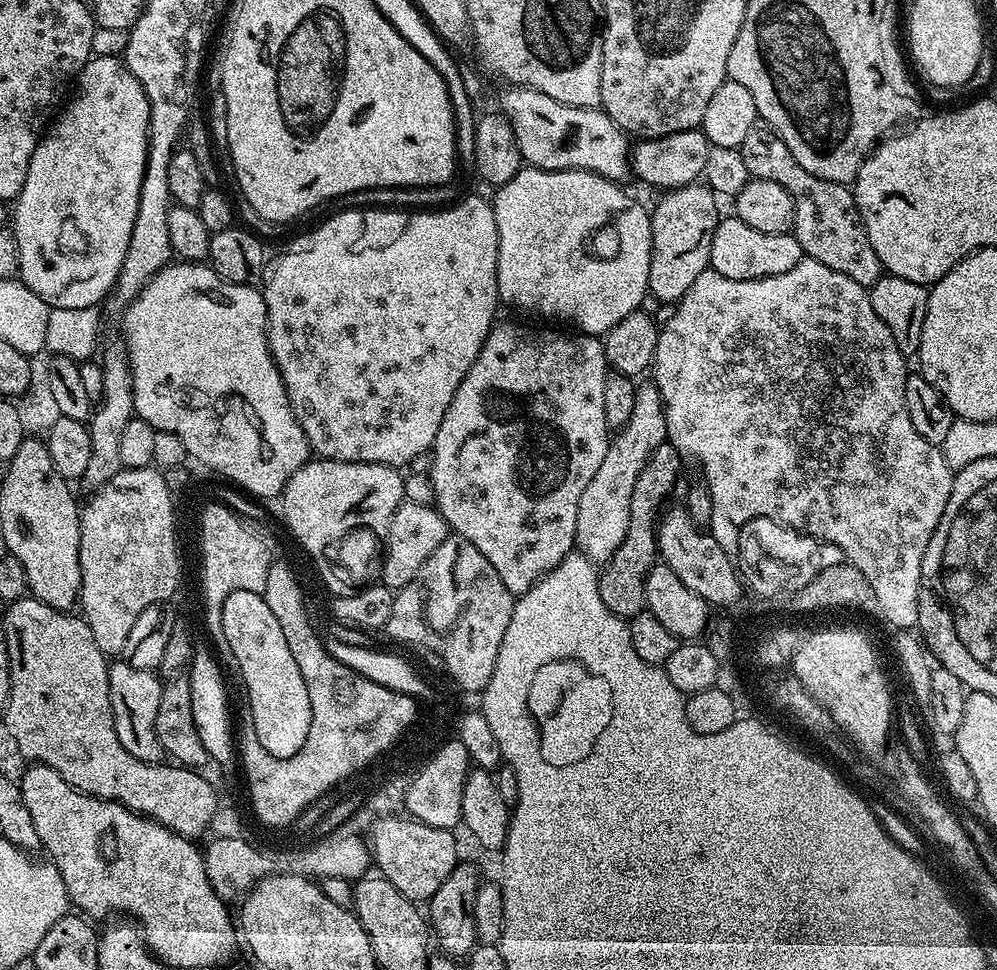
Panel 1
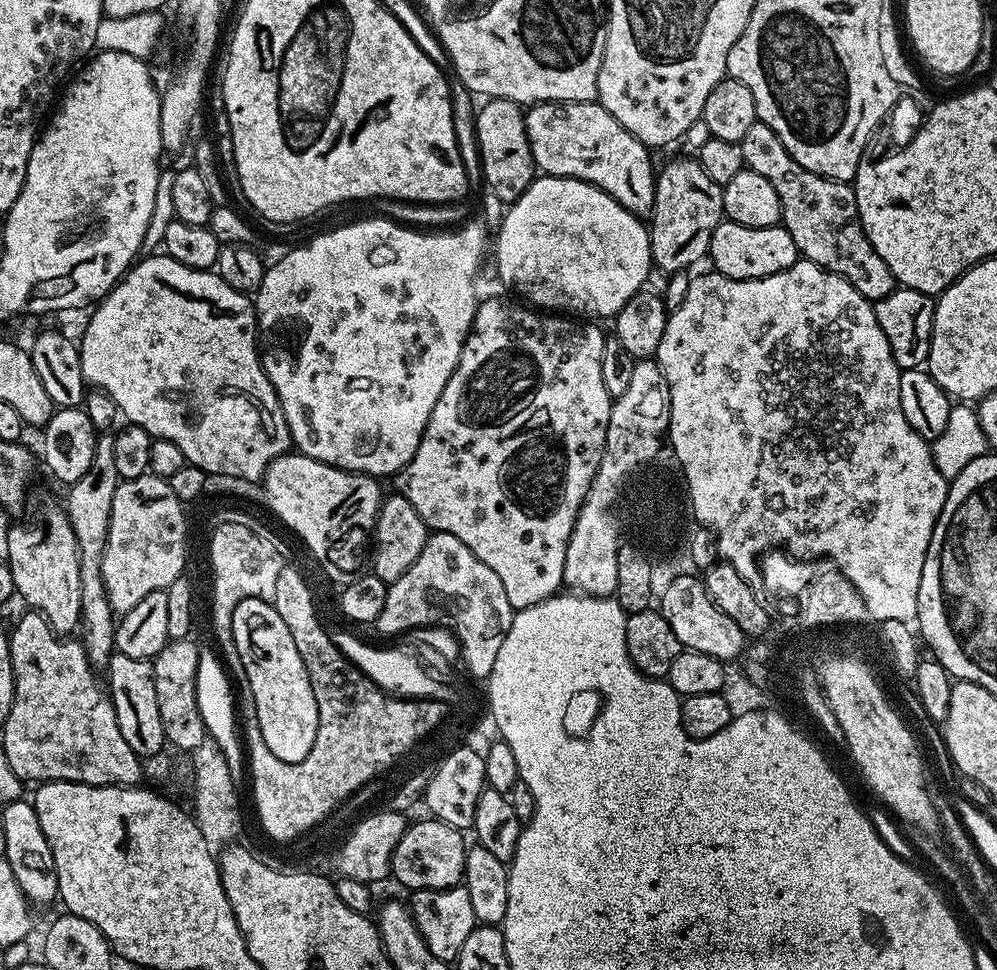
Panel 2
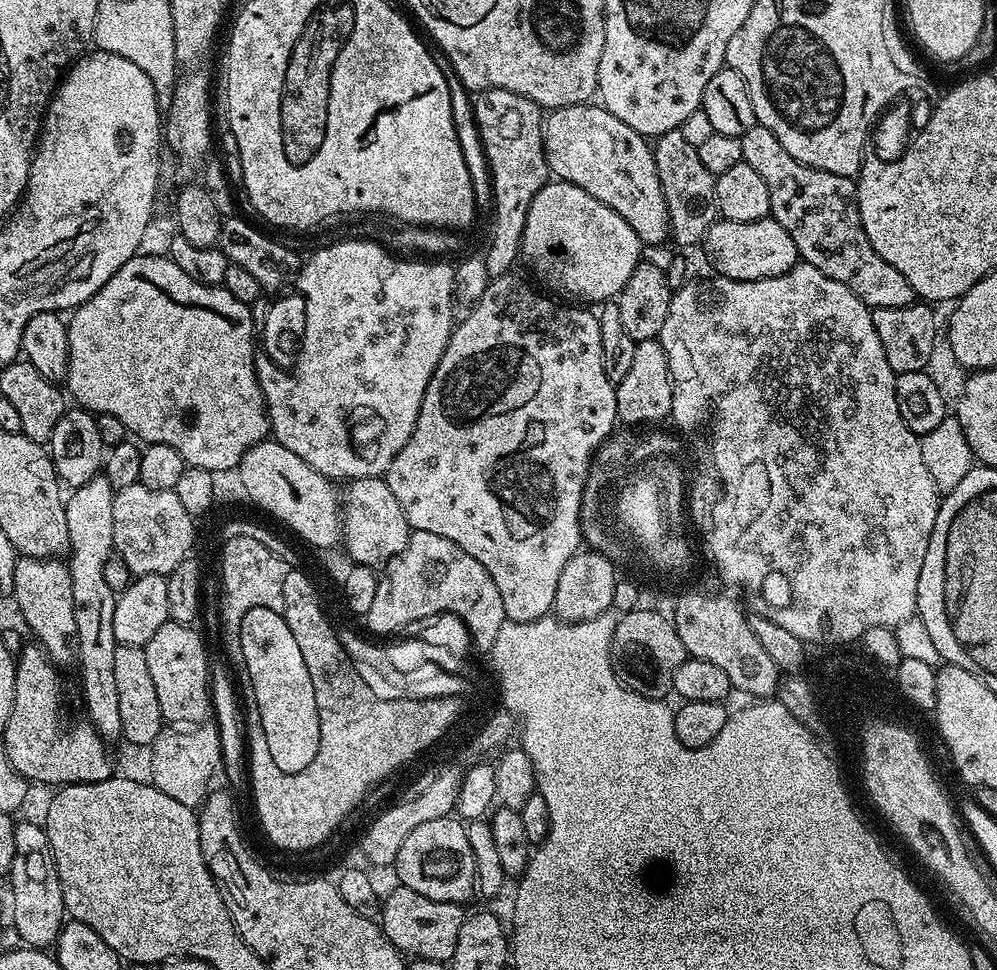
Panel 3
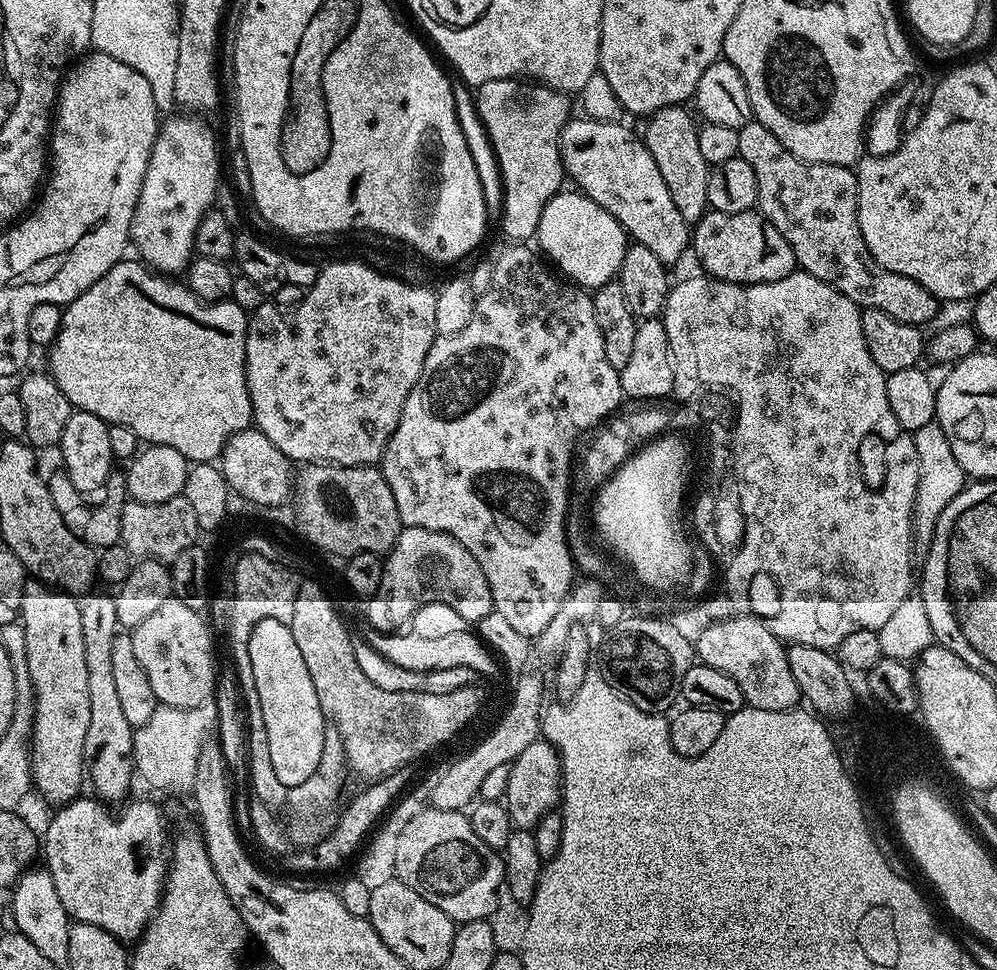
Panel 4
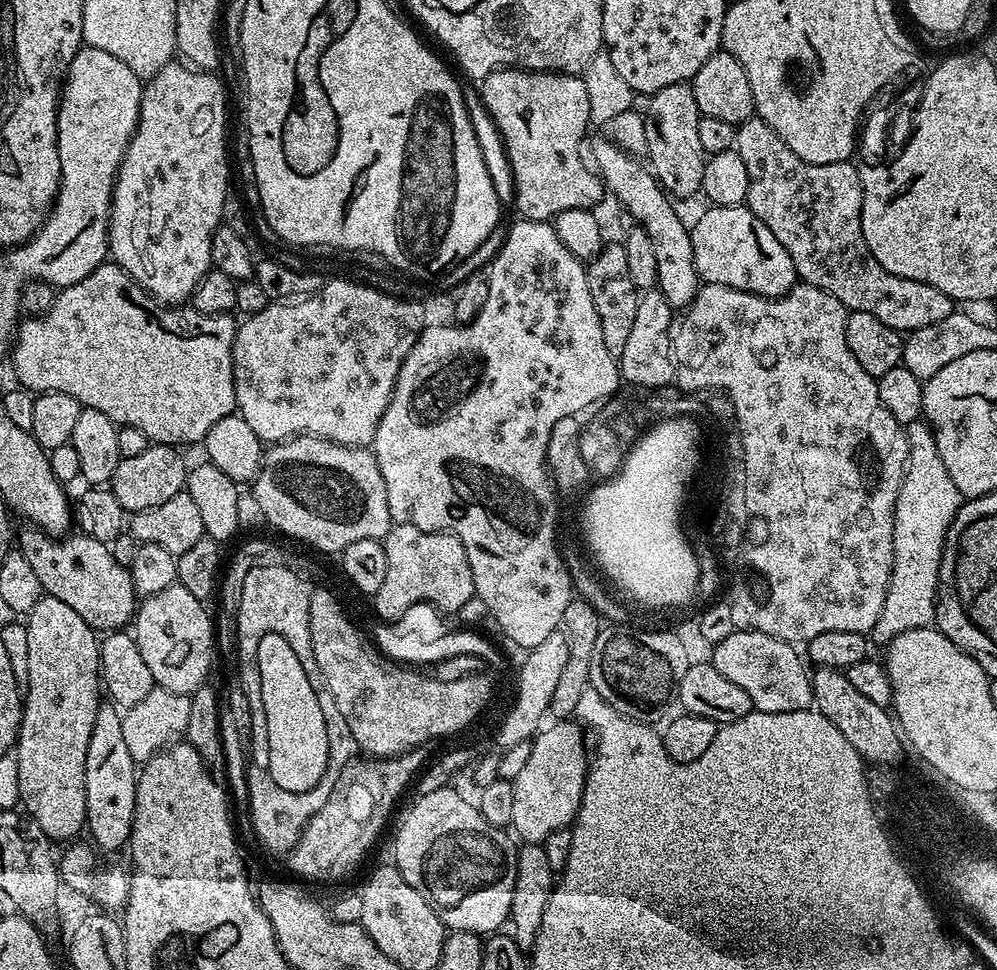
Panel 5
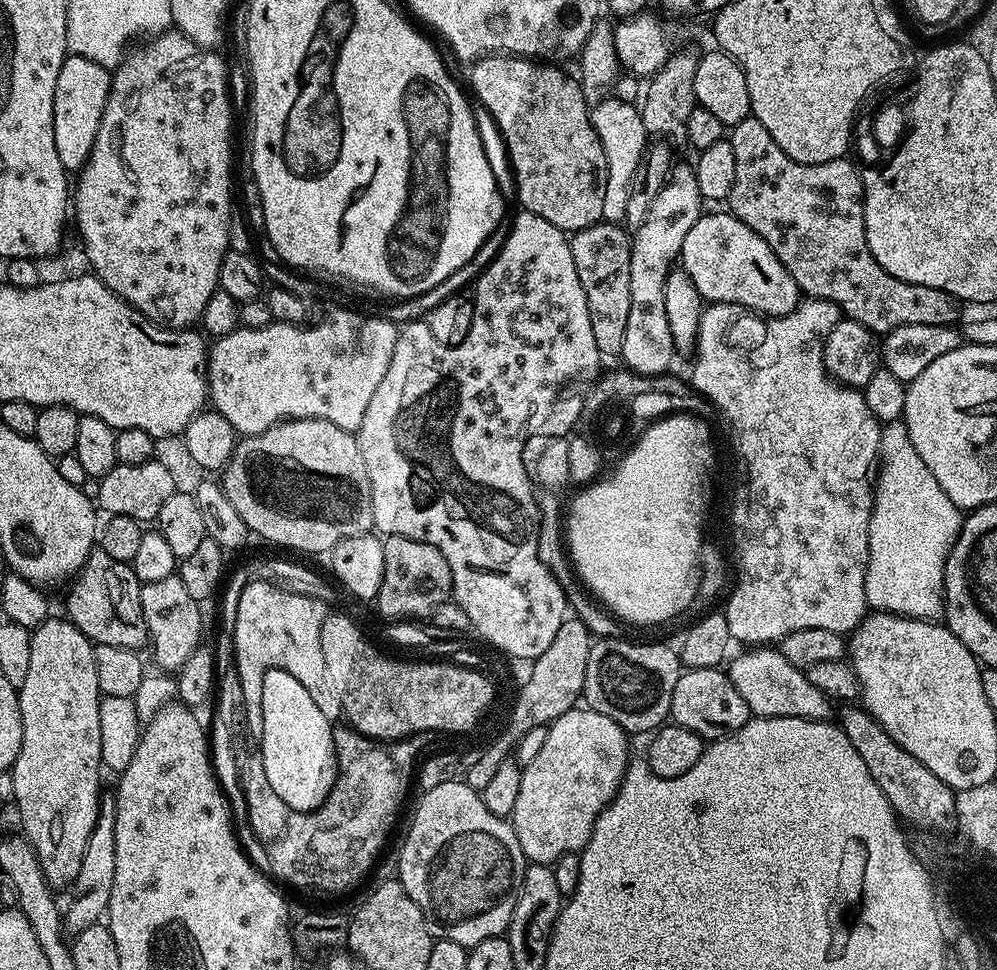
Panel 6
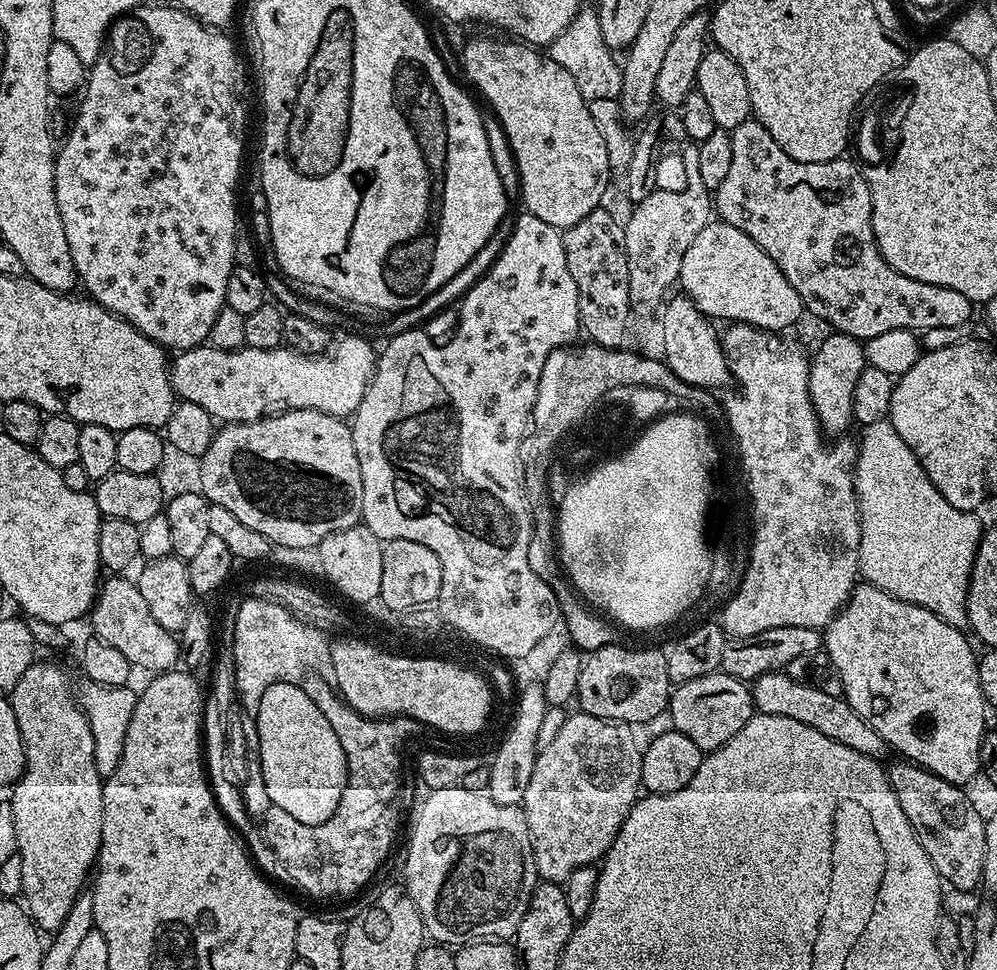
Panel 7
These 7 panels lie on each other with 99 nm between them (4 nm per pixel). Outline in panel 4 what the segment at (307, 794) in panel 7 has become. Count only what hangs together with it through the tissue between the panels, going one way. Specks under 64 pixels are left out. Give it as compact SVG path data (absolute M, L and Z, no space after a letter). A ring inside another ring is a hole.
M266 618L250 630L250 670L254 670L254 687L262 702L262 717L270 744L271 765L278 782L285 789L307 785L318 770L324 753L326 717L318 702L318 690L306 670L306 662L294 642L291 627L278 618Z

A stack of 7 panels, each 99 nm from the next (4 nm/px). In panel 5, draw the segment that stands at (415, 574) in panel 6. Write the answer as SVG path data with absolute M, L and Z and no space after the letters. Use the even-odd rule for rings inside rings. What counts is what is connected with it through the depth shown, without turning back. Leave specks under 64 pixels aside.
M393 523L382 543L386 550L386 579L374 597L381 621L396 621L404 611L417 606L431 606L444 614L456 614L476 596L470 562L459 536L418 530L413 524Z

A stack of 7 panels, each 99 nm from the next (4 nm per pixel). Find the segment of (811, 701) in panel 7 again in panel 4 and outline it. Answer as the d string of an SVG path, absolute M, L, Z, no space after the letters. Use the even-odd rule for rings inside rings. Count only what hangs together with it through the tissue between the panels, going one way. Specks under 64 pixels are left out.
M751 614L720 619L703 630L694 643L697 659L729 674L742 690L745 703L754 709L784 710L801 701L800 690L787 662L785 645L770 631L767 623Z

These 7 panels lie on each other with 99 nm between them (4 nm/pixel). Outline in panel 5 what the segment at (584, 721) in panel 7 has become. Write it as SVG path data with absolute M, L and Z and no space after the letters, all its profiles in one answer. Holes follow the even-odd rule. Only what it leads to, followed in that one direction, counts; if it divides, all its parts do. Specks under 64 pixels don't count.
M557 719L549 728L541 727L532 740L526 767L518 774L518 778L512 780L514 814L510 828L513 833L516 831L521 836L519 839L523 843L543 844L552 834L567 829L575 821L584 793L584 777L588 775L590 763L590 748L584 745L583 731L585 729L571 719Z

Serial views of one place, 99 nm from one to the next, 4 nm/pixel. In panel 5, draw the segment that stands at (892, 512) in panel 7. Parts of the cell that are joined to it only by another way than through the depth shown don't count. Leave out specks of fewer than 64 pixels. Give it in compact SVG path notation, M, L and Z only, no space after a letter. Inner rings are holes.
M923 419L906 425L908 434L908 466L892 515L892 577L888 583L882 614L870 631L874 645L887 645L898 634L915 628L929 627L936 618L936 589L940 586L940 559L948 527L962 503L958 486L950 482L950 474L936 453L932 429Z

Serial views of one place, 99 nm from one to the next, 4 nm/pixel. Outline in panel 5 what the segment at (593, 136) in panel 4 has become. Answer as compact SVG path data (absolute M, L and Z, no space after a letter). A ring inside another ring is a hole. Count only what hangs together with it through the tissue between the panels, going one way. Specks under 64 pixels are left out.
M600 138L600 141L593 146L590 160L605 189L611 195L612 192L616 195L615 203L624 212L628 211L644 227L643 235L654 246L654 258L658 258L658 278L655 287L664 295L673 310L683 310L691 306L696 297L696 291L702 287L700 275L696 273L694 266L692 233L689 225L687 223L684 225L680 221L680 216L672 205L675 203L660 187L660 181L643 163L638 164L637 159L617 148L607 138Z

